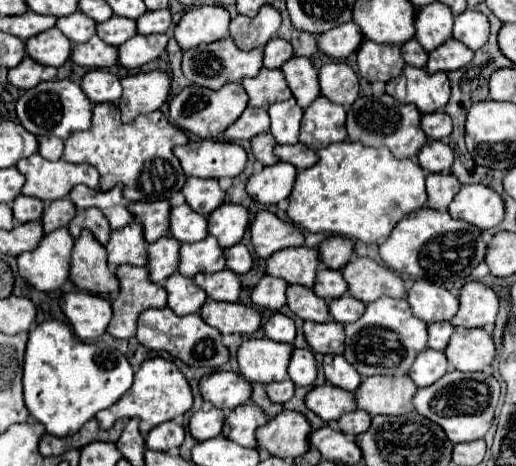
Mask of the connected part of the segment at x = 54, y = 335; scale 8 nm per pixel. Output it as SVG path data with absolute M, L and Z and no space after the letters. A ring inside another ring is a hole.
M51 319L39 323L29 331L23 389L29 413L43 423L45 431L57 437L67 437L83 427L97 411L111 407L133 385L133 369L129 361L105 341L79 341L71 327L63 321Z

